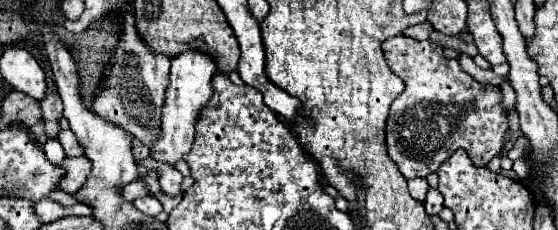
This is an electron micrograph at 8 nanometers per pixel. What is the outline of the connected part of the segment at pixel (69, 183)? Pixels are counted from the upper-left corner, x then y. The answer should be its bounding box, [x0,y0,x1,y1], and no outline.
[60,155,90,193]

